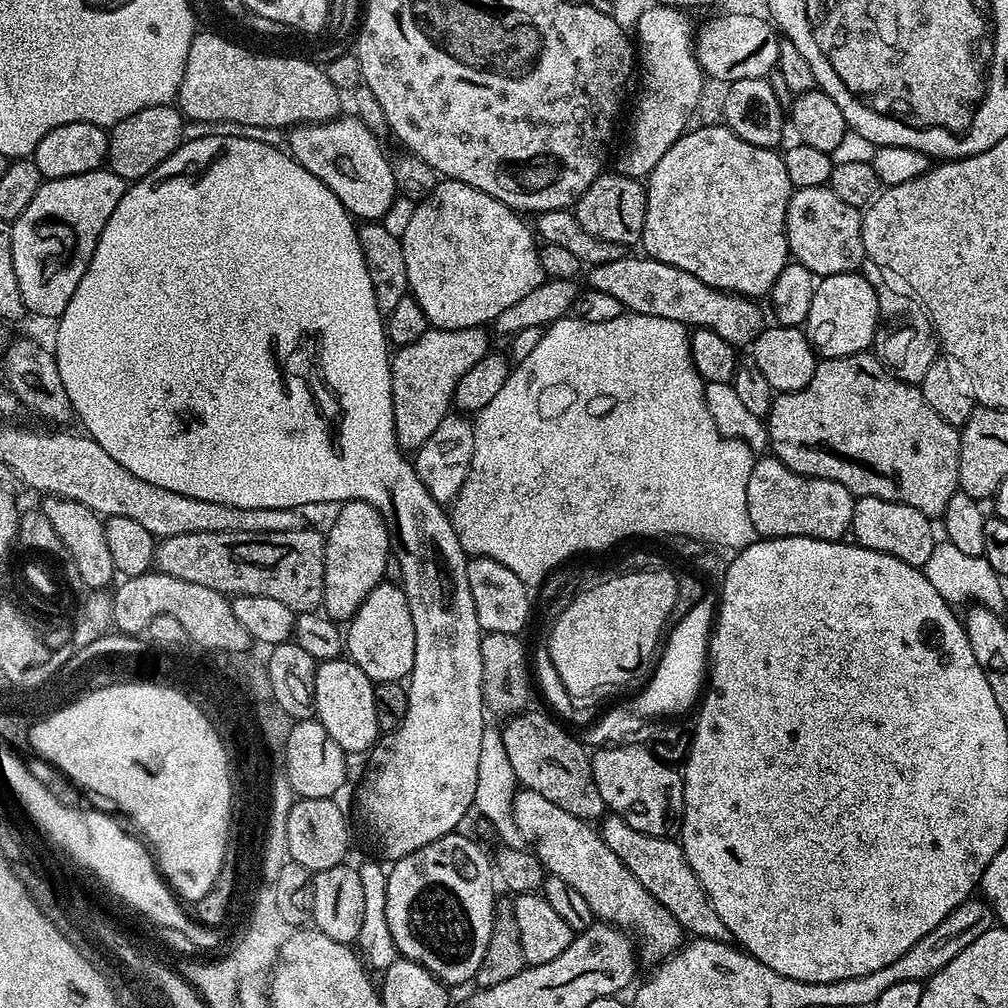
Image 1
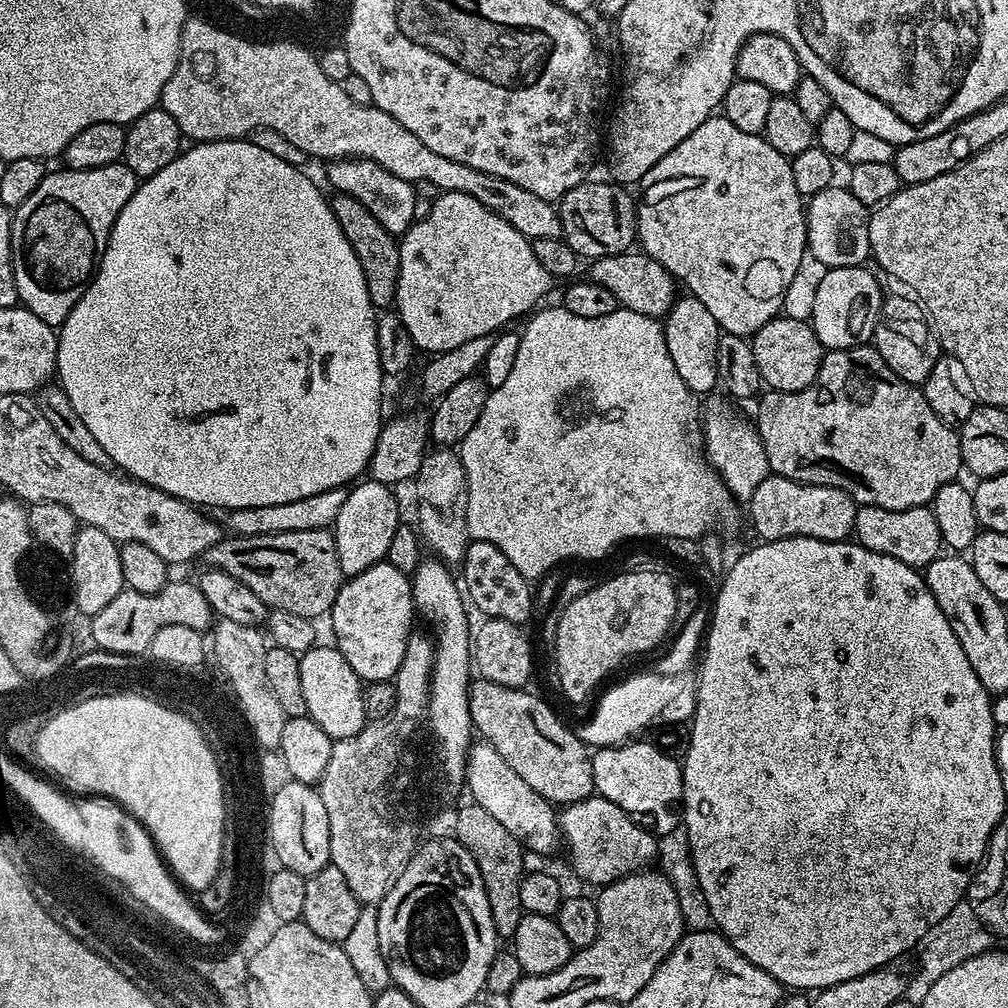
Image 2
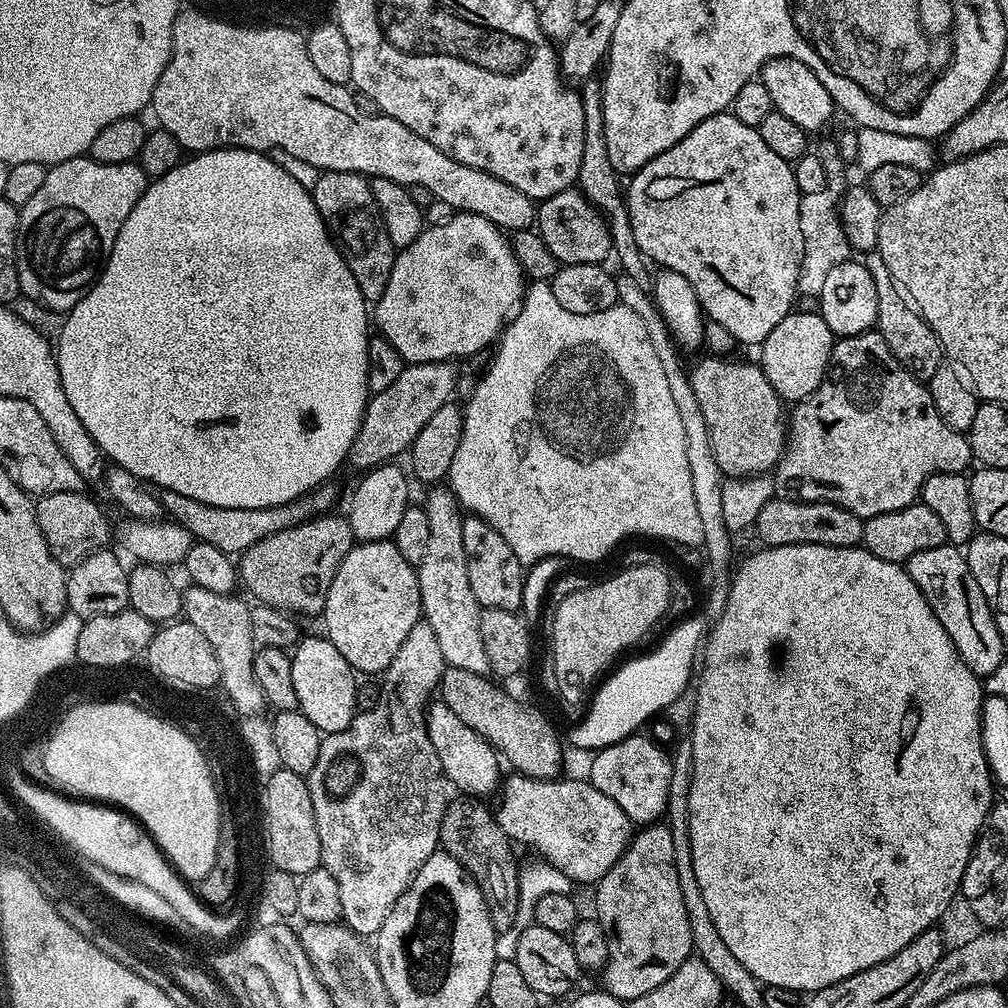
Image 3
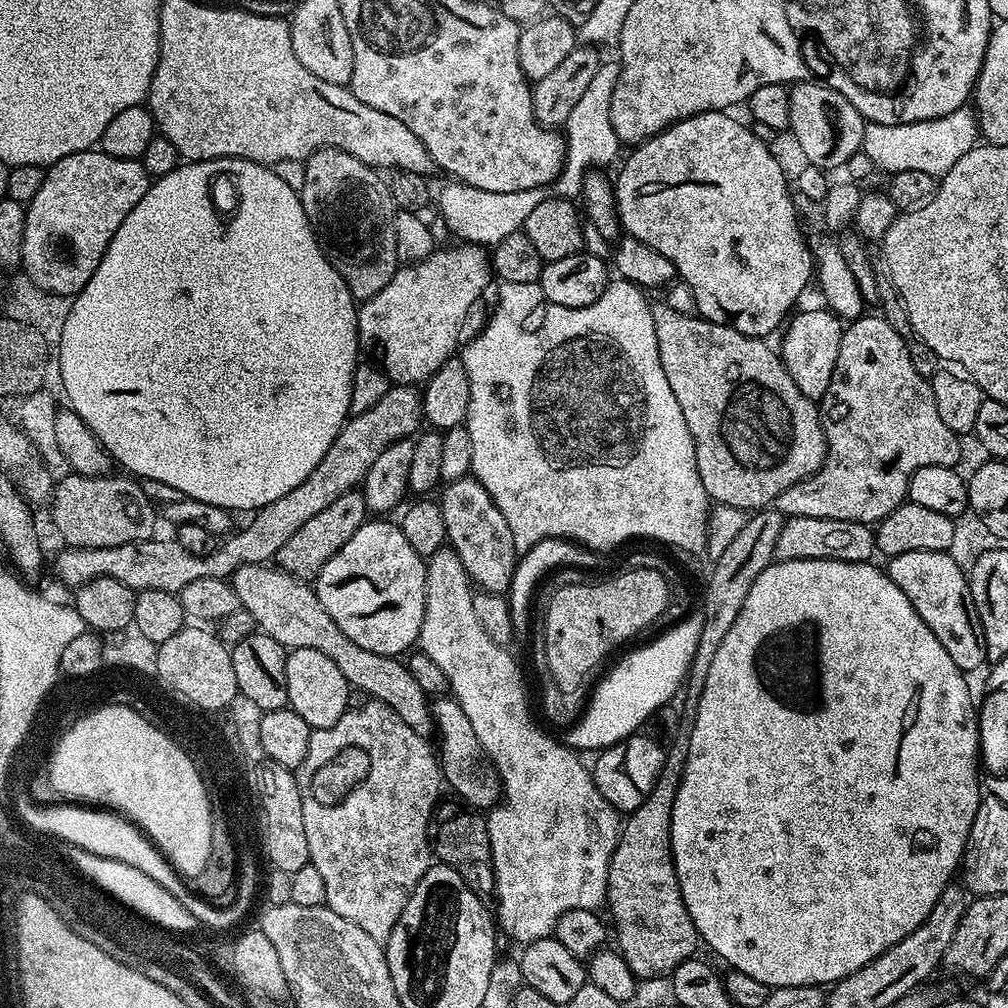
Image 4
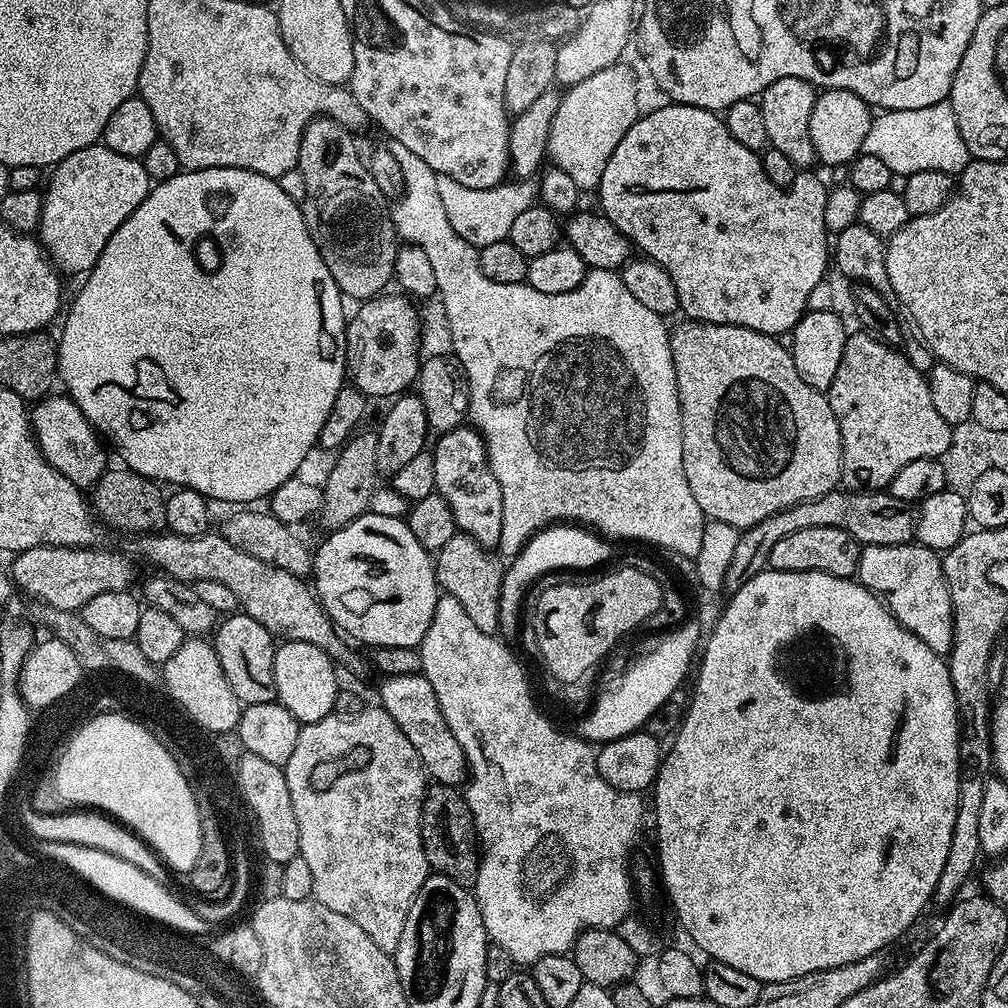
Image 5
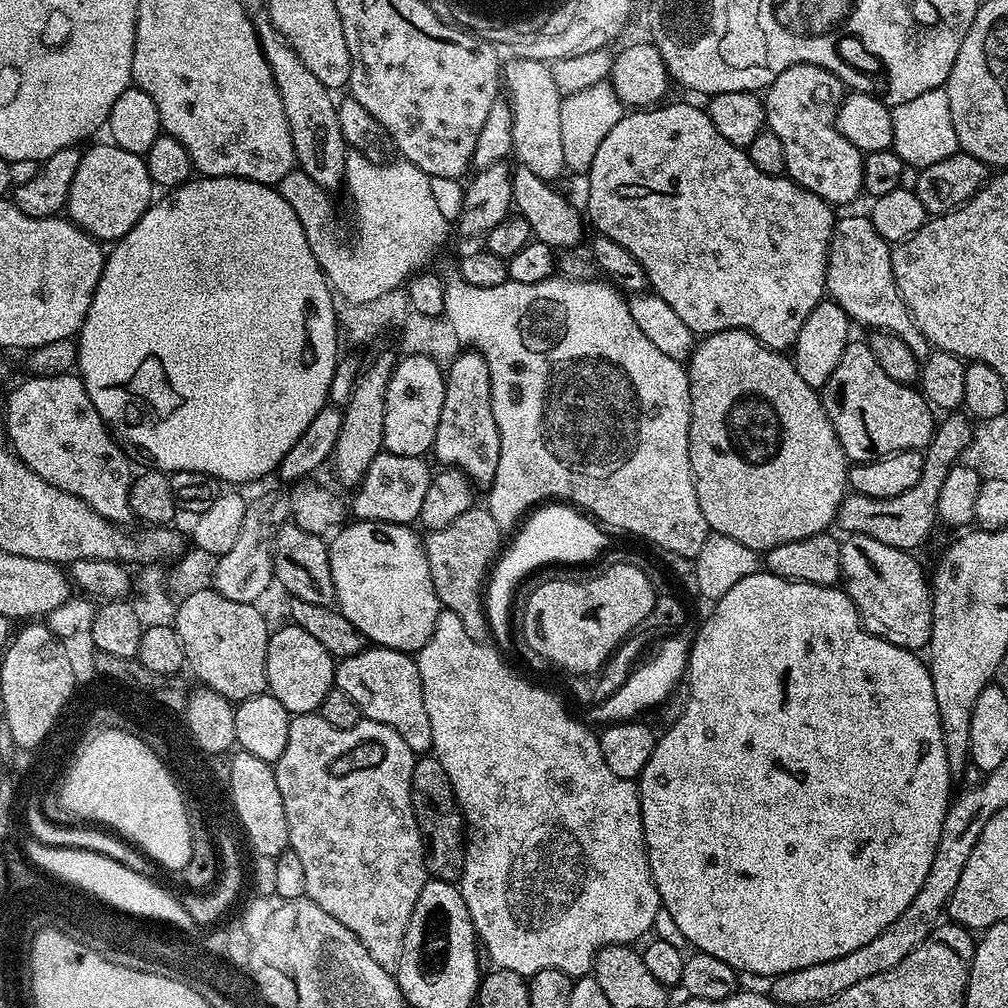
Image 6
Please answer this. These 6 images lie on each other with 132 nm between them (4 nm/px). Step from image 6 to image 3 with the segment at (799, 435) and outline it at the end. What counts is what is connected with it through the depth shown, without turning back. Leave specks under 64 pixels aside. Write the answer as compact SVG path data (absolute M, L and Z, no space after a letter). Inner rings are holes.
M711 354L705 357L692 370L690 368L687 375L694 390L694 398L698 398L698 406L702 408L702 418L706 418L706 430L710 430L710 446L714 450L714 458L721 473L728 478L760 478L771 473L780 461L786 443L786 408L780 395L776 393L774 386L770 386L759 363L747 364L744 360Z

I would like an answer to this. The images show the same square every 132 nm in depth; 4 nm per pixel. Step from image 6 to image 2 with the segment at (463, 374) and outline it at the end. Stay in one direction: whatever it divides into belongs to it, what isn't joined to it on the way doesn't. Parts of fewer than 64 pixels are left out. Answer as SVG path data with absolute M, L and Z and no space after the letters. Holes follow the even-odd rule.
M472 540L464 555L462 571L462 588L466 593L467 603L475 611L477 608L481 617L524 626L527 625L527 620L534 616L533 585L522 574L518 574L514 562L510 562L510 558L506 558L506 554L502 554L502 550L494 546L494 542Z

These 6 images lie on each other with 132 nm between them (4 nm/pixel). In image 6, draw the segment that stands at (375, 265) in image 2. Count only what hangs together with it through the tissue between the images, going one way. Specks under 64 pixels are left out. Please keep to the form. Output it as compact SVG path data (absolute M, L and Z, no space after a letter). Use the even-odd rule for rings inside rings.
M257 15L254 20L256 33L262 46L262 54L270 66L272 76L282 98L282 106L286 114L286 122L292 135L292 151L299 171L305 172L319 188L335 190L344 184L344 167L349 149L346 147L339 126L337 101L332 100L333 93L306 66L302 66L302 58L294 54L294 50L284 41L282 34L272 25L267 15Z

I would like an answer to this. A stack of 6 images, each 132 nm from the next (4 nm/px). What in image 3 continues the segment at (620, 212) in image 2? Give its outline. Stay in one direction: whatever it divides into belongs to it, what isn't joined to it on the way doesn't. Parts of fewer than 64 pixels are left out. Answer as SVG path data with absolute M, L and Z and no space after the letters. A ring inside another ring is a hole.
M575 187L539 201L535 227L540 233L542 242L546 242L550 254L554 254L554 258L560 261L561 265L603 265L604 259L613 255L610 230L604 214Z

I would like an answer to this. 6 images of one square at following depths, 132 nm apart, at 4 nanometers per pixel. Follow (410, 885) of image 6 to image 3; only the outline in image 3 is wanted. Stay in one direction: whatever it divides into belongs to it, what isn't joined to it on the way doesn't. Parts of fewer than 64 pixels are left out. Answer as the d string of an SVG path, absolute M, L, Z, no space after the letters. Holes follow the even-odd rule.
M422 618L410 629L410 634L406 634L406 642L402 642L398 654L394 654L394 662L390 662L390 666L382 673L379 681L380 697L376 705L365 712L357 711L346 730L329 732L321 739L318 754L332 752L334 756L344 748L352 750L354 742L372 742L372 760L376 760L376 756L380 756L382 760L382 768L378 772L380 778L376 778L374 770L372 780L376 784L368 784L374 792L374 810L368 812L346 808L362 800L358 796L366 796L364 790L356 792L356 796L336 806L326 806L328 802L320 802L318 796L322 794L316 792L316 778L320 776L316 772L322 772L324 756L318 756L318 762L314 762L314 770L310 770L306 777L310 798L314 802L314 820L318 822L318 838L322 842L322 867L330 870L330 874L334 874L338 882L343 923L361 938L375 937L382 922L390 918L390 910L394 910L398 898L404 896L404 891L418 874L418 870L422 870L426 858L430 858L440 848L440 823L450 799L450 785L448 775L442 770L442 762L438 762L438 754L430 742L424 714L434 693L439 689L445 667L438 638L435 637L434 630L430 630L428 621Z

